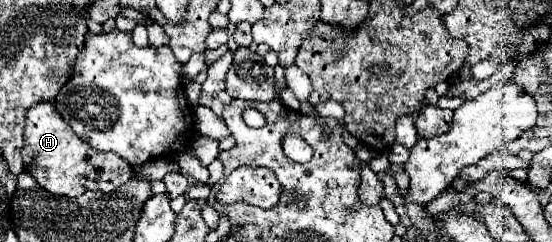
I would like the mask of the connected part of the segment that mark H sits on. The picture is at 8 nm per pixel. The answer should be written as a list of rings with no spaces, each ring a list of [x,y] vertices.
[[[35,103],[26,113],[24,129],[23,161],[25,171],[35,177],[35,181],[47,189],[53,195],[65,195],[65,197],[79,197],[85,191],[103,191],[111,193],[119,185],[133,179],[133,167],[125,163],[119,155],[93,151],[89,143],[83,139],[77,139],[73,135],[73,129],[57,115],[57,109],[53,103]]]

